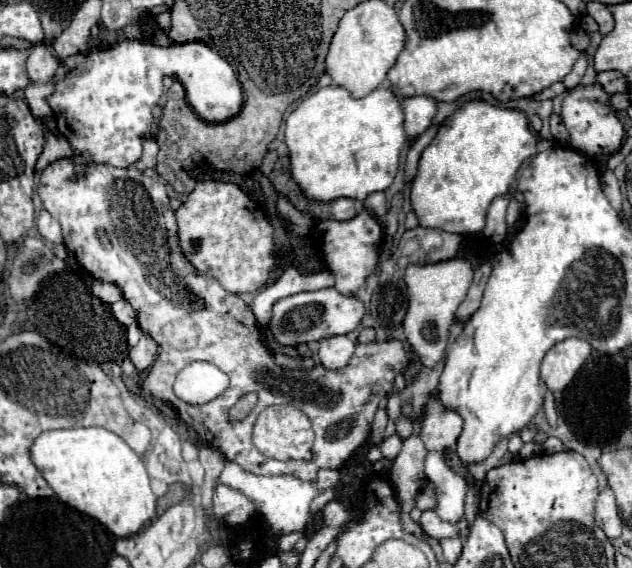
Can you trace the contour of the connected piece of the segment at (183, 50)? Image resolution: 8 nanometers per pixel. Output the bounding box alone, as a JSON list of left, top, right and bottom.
[48,41,242,167]

